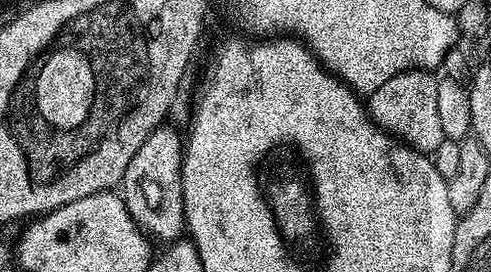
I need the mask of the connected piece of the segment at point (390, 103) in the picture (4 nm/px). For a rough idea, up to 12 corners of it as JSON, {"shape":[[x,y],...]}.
{"shape":[[404,71],[367,97],[380,130],[426,153],[445,139],[433,71]]}

